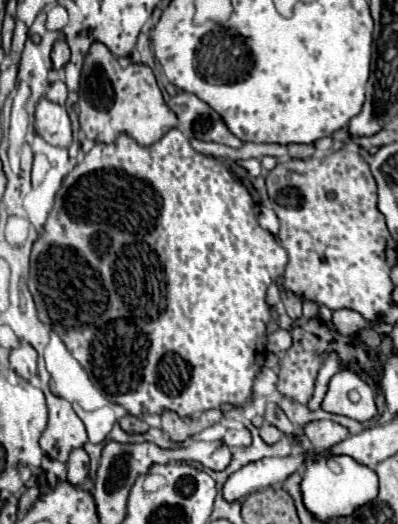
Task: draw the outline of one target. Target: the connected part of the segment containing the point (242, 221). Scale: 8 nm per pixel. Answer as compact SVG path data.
M175 127L178 130L169 130L153 146L139 146L127 134L121 134L113 144L95 144L91 152L85 154L83 162L65 176L55 196L55 206L43 226L43 234L39 234L31 252L29 290L35 298L39 320L43 324L49 320L67 350L85 368L91 382L105 394L105 398L123 406L137 418L143 418L143 408L149 414L173 410L179 416L191 416L195 412L221 408L223 404L239 406L251 398L251 386L265 354L259 340L265 340L265 328L271 318L269 306L265 304L265 292L269 284L283 274L287 264L287 252L271 232L259 226L253 198L241 180L235 178L223 162L195 152L178 127Z

